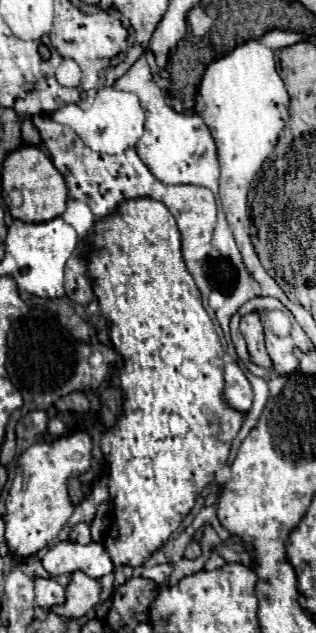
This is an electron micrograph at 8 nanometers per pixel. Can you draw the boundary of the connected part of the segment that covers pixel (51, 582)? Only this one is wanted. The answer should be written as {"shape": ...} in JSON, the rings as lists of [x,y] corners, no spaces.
{"shape":[[[34,579],[36,585],[36,607],[52,609],[54,605],[64,605],[64,587],[56,579]]]}

